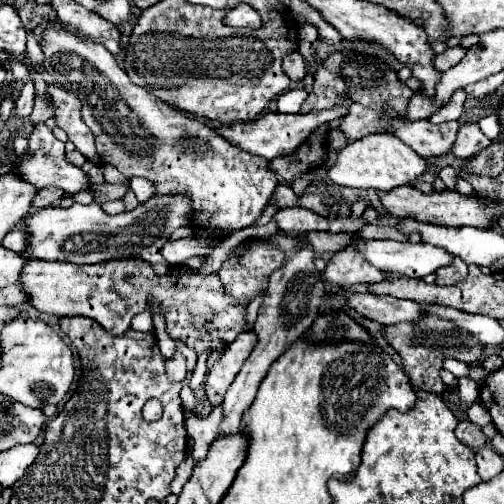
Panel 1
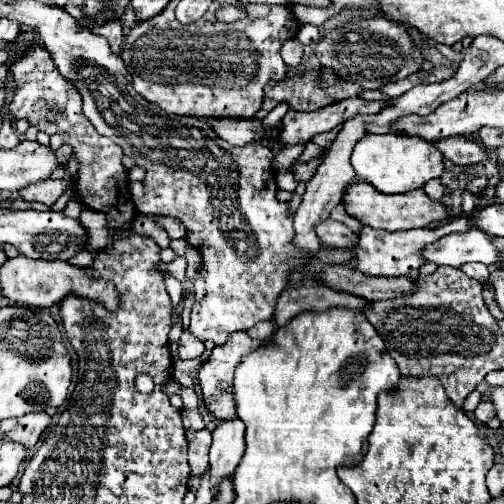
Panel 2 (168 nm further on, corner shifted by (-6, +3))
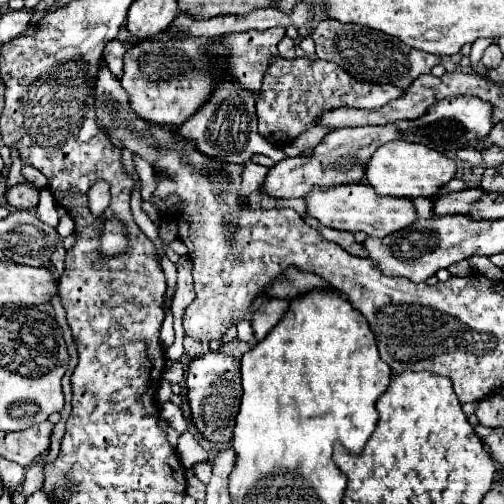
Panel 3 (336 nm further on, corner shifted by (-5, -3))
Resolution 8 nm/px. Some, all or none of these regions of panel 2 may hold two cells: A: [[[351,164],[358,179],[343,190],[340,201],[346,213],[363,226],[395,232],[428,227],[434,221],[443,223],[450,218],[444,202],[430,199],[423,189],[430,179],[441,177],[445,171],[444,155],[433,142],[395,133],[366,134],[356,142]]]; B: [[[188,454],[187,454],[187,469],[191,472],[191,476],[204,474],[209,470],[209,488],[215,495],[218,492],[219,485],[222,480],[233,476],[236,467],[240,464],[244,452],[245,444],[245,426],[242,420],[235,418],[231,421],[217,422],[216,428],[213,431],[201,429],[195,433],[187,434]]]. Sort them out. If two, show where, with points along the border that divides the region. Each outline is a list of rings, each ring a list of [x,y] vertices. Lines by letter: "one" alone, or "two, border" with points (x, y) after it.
A: two, border (358, 179), (369, 182), (379, 191), (387, 194), (422, 188)
B: two, border (211, 432), (211, 442), (208, 449), (209, 469)

